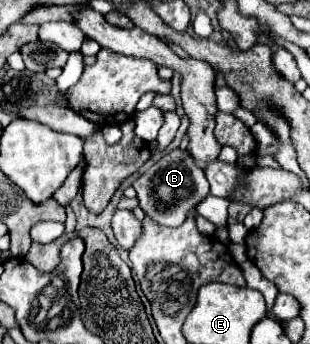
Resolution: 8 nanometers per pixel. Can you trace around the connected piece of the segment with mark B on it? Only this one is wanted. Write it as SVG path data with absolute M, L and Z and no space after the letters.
M177 147L155 161L139 179L135 179L133 189L137 191L139 207L147 217L165 227L179 227L183 225L187 215L195 211L195 207L209 195L209 181L205 177L205 171L193 161L191 153Z

